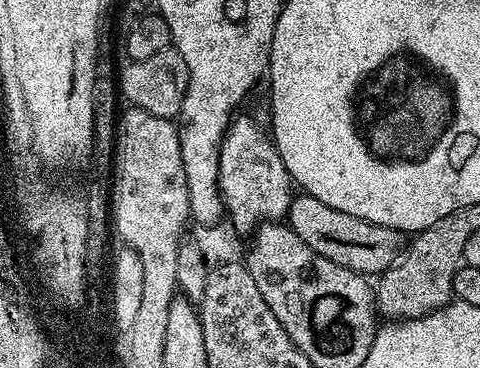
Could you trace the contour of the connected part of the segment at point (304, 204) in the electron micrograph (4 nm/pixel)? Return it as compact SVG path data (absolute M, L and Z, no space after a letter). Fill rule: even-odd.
M308 194L294 195L289 203L287 223L289 229L303 238L311 250L315 250L315 254L323 254L323 258L331 258L331 262L352 272L359 272L366 278L380 276L397 261L403 251L402 233L394 228L355 218L355 214L343 214L343 210L331 210L331 206Z

